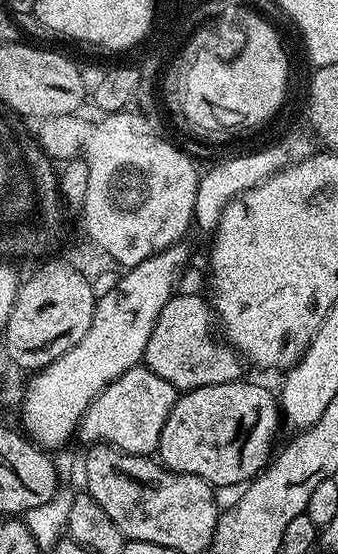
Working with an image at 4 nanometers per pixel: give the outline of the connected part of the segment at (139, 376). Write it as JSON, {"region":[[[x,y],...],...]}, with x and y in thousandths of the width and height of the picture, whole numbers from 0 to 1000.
{"region":[[[420,657],[393,661],[364,679],[352,679],[257,736],[257,744],[240,755],[234,771],[237,789],[254,791],[263,801],[320,801],[346,807],[349,812],[379,819],[438,819],[450,821],[470,801],[470,787],[482,780],[482,765],[494,765],[494,751],[506,736],[524,726],[530,706],[515,697],[494,693],[459,671],[447,671],[438,661]]]}

